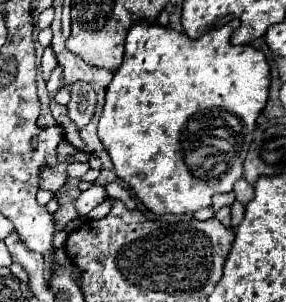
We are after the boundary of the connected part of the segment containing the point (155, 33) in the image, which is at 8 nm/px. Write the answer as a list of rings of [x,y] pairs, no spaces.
[[[233,19],[229,23],[225,23],[223,27],[215,27],[209,29],[205,35],[201,35],[199,39],[191,39],[185,33],[175,31],[173,27],[163,27],[159,23],[147,23],[147,21],[139,21],[135,23],[125,39],[125,57],[121,67],[113,73],[113,79],[107,87],[107,95],[105,95],[105,105],[103,105],[103,113],[99,119],[99,127],[97,127],[97,135],[103,143],[103,147],[107,149],[113,165],[115,165],[115,173],[117,177],[121,177],[133,191],[135,195],[143,201],[143,205],[157,213],[157,215],[165,215],[165,213],[193,213],[199,211],[203,207],[211,205],[211,195],[213,193],[229,193],[233,191],[233,183],[243,175],[243,161],[247,155],[247,149],[253,141],[253,135],[247,135],[255,129],[255,119],[261,113],[261,109],[267,103],[267,91],[269,91],[269,65],[265,61],[265,55],[251,47],[251,45],[231,45],[229,37],[231,33],[241,25],[239,19]]]

